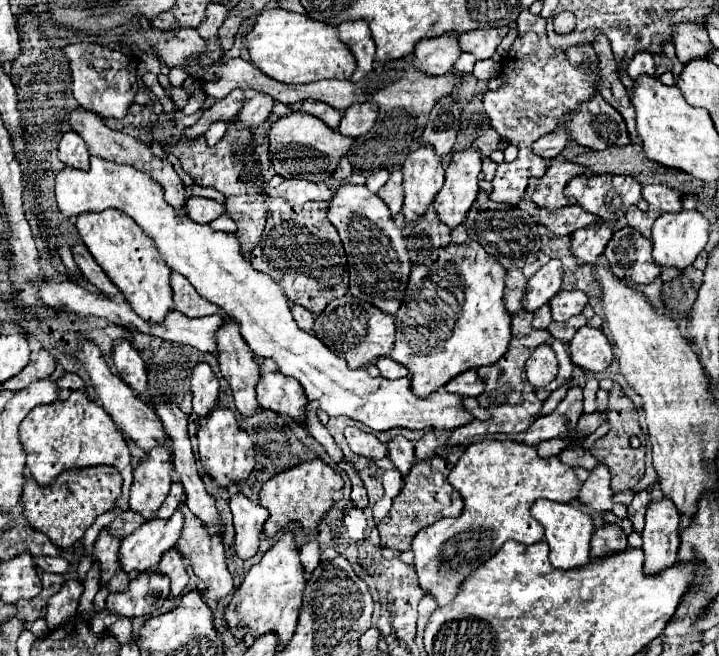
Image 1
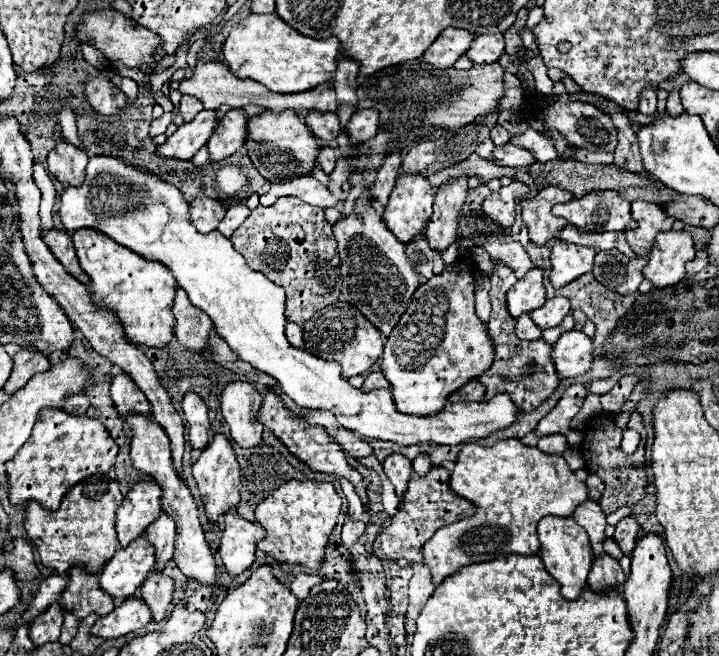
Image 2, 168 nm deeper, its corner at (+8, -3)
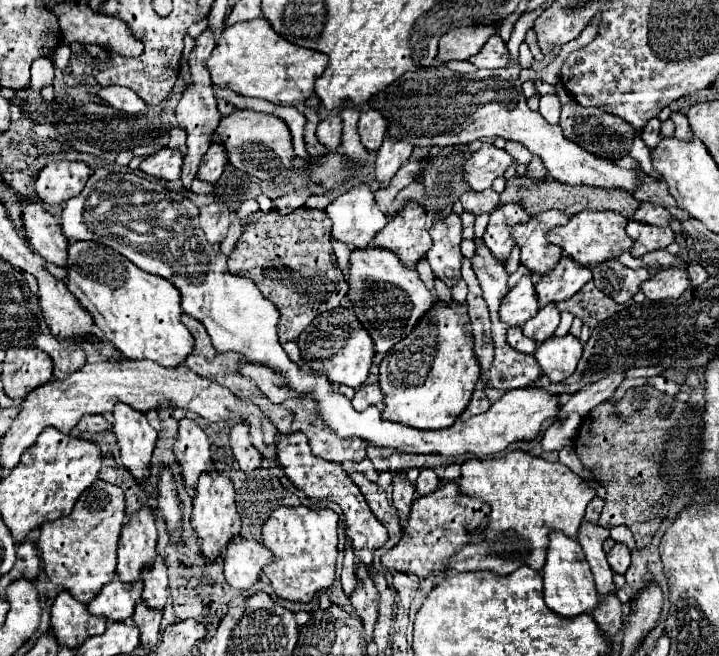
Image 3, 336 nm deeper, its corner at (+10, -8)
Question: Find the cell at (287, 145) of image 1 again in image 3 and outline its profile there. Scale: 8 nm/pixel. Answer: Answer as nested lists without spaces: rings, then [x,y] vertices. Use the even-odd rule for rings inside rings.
[[[234,110],[232,114],[220,118],[220,124],[216,128],[216,134],[212,136],[212,142],[224,144],[228,162],[234,168],[250,176],[256,176],[258,180],[264,180],[264,182],[278,180],[284,170],[292,168],[294,150],[292,150],[290,130],[280,118],[272,114],[262,114],[254,110]]]

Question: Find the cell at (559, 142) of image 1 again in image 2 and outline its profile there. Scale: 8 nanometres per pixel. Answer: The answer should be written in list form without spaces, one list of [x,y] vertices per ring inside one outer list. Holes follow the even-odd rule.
[[[510,143],[494,149],[494,161],[498,165],[506,165],[506,167],[528,167],[528,165],[536,163],[534,155],[528,149],[514,147]]]

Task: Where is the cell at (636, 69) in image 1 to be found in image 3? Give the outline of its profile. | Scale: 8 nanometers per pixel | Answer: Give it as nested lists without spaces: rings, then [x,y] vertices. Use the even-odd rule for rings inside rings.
[[[658,118],[650,120],[650,122],[644,126],[644,130],[642,130],[642,140],[644,140],[644,144],[646,144],[650,150],[654,150],[654,148],[662,142],[662,136],[660,136],[660,120],[658,120]]]

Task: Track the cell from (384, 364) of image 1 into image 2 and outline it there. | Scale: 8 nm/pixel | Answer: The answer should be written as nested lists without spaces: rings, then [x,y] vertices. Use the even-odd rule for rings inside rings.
[[[372,371],[372,373],[368,373],[362,389],[364,389],[364,391],[372,391],[372,389],[378,389],[378,387],[390,387],[388,379],[384,377],[384,373],[382,373],[382,371]]]

